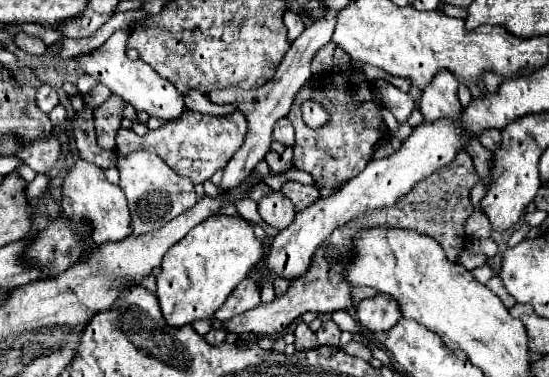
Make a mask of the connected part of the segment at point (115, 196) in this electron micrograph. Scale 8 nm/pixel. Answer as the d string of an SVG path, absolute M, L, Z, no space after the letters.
M79 159L65 177L63 211L69 221L91 225L91 241L95 245L119 241L119 239L133 235L131 211L127 207L127 197L123 195L123 189L117 185L111 185L99 167L95 167L93 163L87 163L83 159Z

